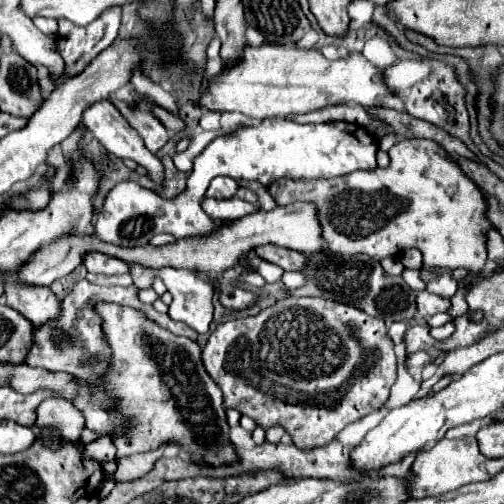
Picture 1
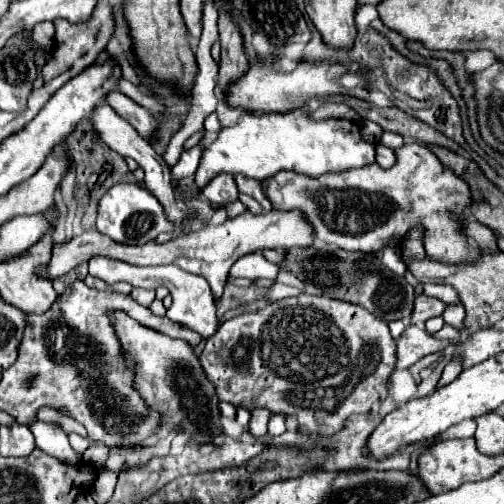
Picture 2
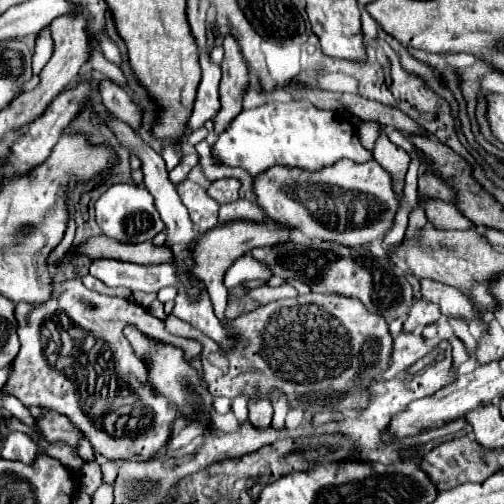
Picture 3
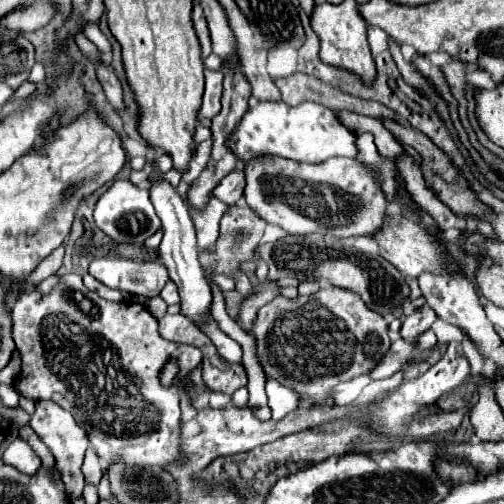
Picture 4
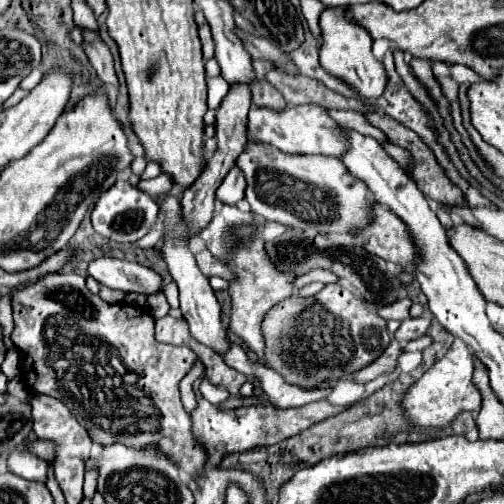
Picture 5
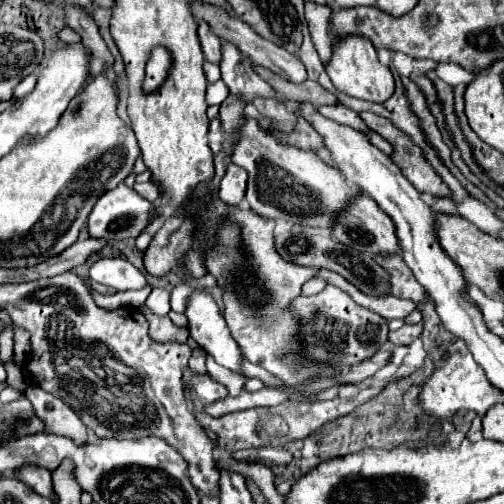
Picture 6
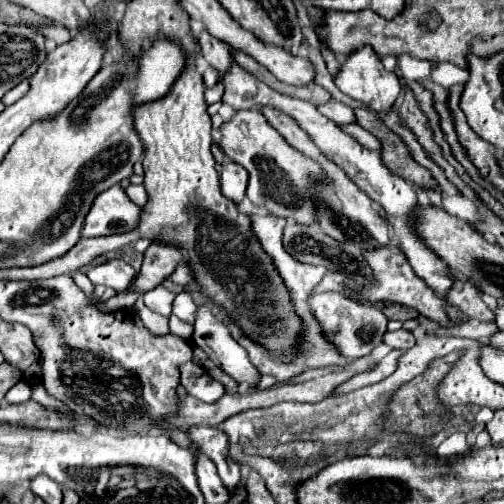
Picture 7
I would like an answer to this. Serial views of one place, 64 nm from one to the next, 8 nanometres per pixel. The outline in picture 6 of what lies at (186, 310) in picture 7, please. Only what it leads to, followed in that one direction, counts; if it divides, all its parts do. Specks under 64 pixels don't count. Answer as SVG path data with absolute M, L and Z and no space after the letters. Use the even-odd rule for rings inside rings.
M178 284L172 288L172 292L170 292L172 310L184 312L184 296L188 296L188 284Z

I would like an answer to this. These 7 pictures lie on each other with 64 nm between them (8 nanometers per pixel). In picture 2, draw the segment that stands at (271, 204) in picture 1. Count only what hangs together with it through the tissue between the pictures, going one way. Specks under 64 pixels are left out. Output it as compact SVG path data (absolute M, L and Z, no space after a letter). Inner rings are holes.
M242 174L234 175L234 179L240 193L252 196L264 210L268 211L272 209L270 201L262 192L262 184L260 181L246 178L245 176L242 176Z

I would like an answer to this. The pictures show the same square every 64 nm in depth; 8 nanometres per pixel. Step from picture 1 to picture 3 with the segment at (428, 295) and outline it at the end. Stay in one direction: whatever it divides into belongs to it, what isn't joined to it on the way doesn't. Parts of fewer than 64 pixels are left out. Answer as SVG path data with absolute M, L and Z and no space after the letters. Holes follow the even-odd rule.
M420 298L420 300L414 302L414 306L412 306L412 310L410 310L408 320L404 322L404 330L422 328L422 326L426 326L426 324L436 322L440 316L442 316L442 312L440 312L440 308L438 308L436 304L432 304L432 302Z

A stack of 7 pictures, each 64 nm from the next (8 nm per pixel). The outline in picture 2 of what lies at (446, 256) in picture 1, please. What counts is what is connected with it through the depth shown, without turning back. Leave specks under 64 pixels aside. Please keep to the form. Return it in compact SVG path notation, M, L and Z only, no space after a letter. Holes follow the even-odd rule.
M422 142L404 144L394 150L394 154L396 162L388 170L370 164L368 168L352 168L350 172L320 178L280 172L280 176L262 182L264 194L276 210L300 208L304 216L312 220L316 238L340 250L380 254L388 242L402 242L414 226L422 226L422 244L430 260L444 264L474 264L482 252L468 242L462 224L464 212L472 206L470 186L446 168Z

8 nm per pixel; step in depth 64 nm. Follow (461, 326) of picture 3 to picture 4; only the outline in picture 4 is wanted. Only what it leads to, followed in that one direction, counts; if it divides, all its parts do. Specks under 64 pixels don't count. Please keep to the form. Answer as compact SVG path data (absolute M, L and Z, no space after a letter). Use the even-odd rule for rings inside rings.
M466 334L462 338L462 352L466 354L466 358L468 358L470 366L472 366L472 374L476 374L476 376L484 374L482 372L482 354L480 354L480 350L472 344L472 340Z

